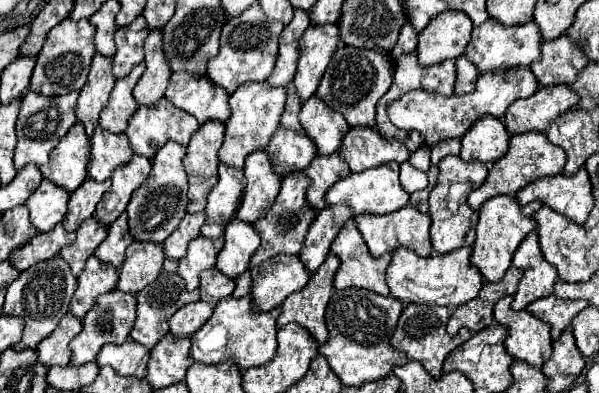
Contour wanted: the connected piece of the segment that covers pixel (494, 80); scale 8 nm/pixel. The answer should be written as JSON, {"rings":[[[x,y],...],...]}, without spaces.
{"rings":[[[516,67],[508,69],[502,73],[482,73],[476,81],[476,91],[464,97],[444,97],[444,95],[434,95],[424,89],[414,89],[400,99],[392,101],[388,105],[388,117],[390,121],[400,127],[400,129],[414,129],[420,131],[422,137],[426,139],[426,145],[436,145],[436,141],[448,139],[448,137],[462,137],[468,133],[472,123],[484,115],[494,115],[498,119],[504,117],[506,109],[524,97],[530,97],[538,91],[538,81],[530,67]]]}

